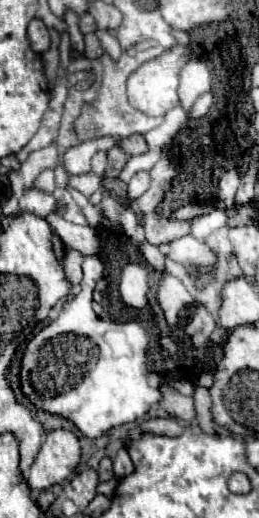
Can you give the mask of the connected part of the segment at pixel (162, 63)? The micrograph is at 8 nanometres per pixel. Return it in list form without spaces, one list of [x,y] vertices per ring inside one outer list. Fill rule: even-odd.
[[[174,45],[172,49],[168,49],[166,53],[162,53],[160,57],[156,57],[154,61],[148,61],[144,63],[142,67],[138,67],[134,73],[130,73],[128,81],[126,81],[126,89],[128,89],[128,101],[134,109],[146,113],[146,115],[154,115],[154,117],[164,117],[168,109],[172,109],[176,103],[178,103],[178,95],[176,95],[176,89],[178,89],[178,75],[180,75],[180,69],[182,65],[186,63],[186,57],[182,53],[182,49],[188,49],[188,47],[182,47],[182,45]]]

